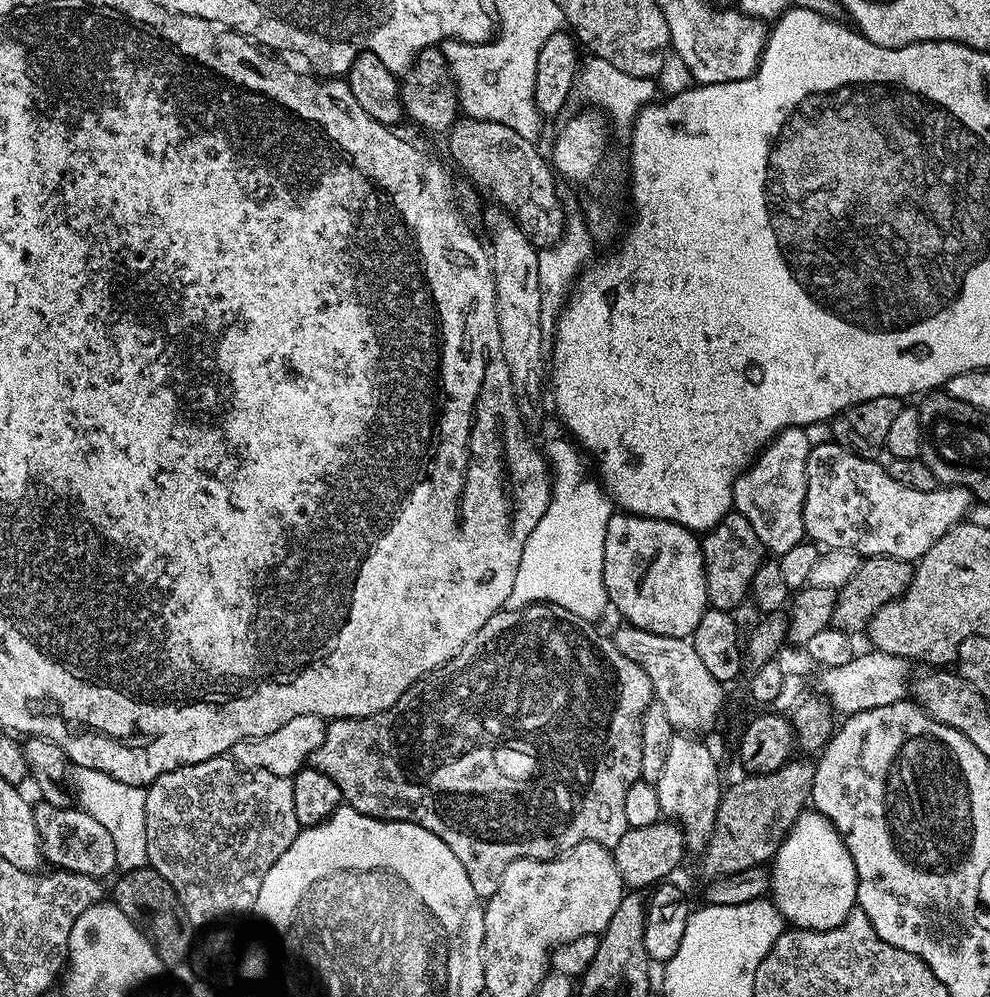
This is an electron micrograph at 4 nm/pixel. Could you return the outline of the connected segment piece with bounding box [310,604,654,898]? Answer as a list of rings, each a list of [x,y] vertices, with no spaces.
[[[527,604],[521,608],[498,611],[488,619],[486,626],[482,626],[482,630],[464,643],[454,658],[429,672],[423,680],[414,682],[414,686],[410,686],[410,690],[406,690],[394,706],[378,714],[331,721],[326,738],[322,738],[322,746],[314,750],[311,767],[332,779],[334,786],[338,786],[341,801],[347,807],[370,818],[410,822],[430,830],[430,834],[438,834],[438,838],[454,850],[458,862],[466,866],[470,886],[474,886],[474,894],[482,898],[492,896],[494,890],[498,890],[498,882],[502,882],[506,866],[515,860],[552,860],[587,840],[611,850],[629,829],[625,815],[626,794],[630,786],[640,779],[642,718],[654,702],[654,693],[650,678],[646,678],[646,670],[619,652],[615,639],[608,637],[607,640],[596,627],[595,623],[578,618],[570,614],[570,610],[553,604]]]

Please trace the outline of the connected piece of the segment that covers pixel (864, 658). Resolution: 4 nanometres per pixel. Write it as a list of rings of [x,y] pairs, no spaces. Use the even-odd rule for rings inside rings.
[[[867,651],[861,656],[860,653],[853,655],[852,660],[846,662],[846,666],[834,666],[833,668],[824,668],[821,671],[820,688],[824,691],[822,693],[823,699],[837,713],[851,714],[862,710],[874,710],[874,706],[890,706],[909,695],[909,661],[885,652]]]

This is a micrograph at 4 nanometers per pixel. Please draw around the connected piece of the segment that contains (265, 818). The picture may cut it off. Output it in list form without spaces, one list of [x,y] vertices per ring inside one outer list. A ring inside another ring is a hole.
[[[224,754],[206,762],[178,766],[147,785],[144,817],[148,864],[177,892],[178,902],[192,926],[251,913],[258,902],[266,870],[290,850],[290,842],[294,842],[301,830],[298,814],[294,814],[294,786],[289,777],[257,768],[245,772]]]

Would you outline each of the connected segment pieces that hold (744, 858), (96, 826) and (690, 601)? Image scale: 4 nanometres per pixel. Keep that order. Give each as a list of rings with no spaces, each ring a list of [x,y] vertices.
[[[799,758],[789,760],[778,771],[745,775],[742,777],[744,779],[730,787],[727,785],[723,789],[718,814],[715,815],[714,830],[700,856],[705,877],[715,878],[729,876],[730,873],[744,872],[748,868],[759,867],[771,861],[772,857],[776,855],[780,841],[803,812],[811,795],[815,763],[808,758],[800,759],[804,760],[799,760]]]
[[[47,802],[38,803],[33,807],[34,822],[38,826],[40,851],[49,865],[66,872],[78,872],[87,876],[105,878],[117,871],[116,855],[114,854],[114,838],[95,818],[90,818],[79,806],[59,808]]]
[[[623,510],[613,514],[606,526],[604,585],[611,607],[617,608],[631,627],[641,628],[650,634],[662,634],[679,640],[691,637],[698,622],[702,622],[702,614],[710,607],[706,594],[704,549],[697,533],[669,520],[634,516]]]

